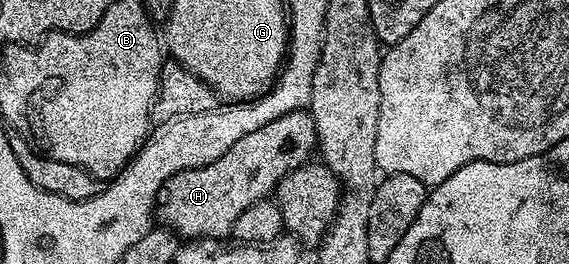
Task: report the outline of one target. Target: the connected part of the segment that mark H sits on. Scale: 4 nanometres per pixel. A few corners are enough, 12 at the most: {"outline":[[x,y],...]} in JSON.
{"outline":[[310,111],[237,138],[163,184],[154,215],[223,240],[316,151]]}

